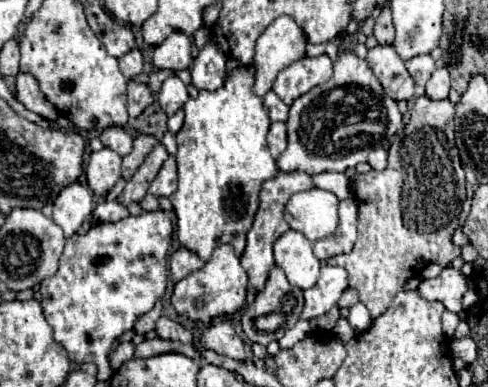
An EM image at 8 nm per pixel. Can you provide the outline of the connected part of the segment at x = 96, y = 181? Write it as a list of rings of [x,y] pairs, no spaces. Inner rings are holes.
[[[110,148],[92,152],[86,166],[86,178],[88,178],[90,190],[96,196],[106,196],[120,180],[120,164],[122,164],[122,158]]]

